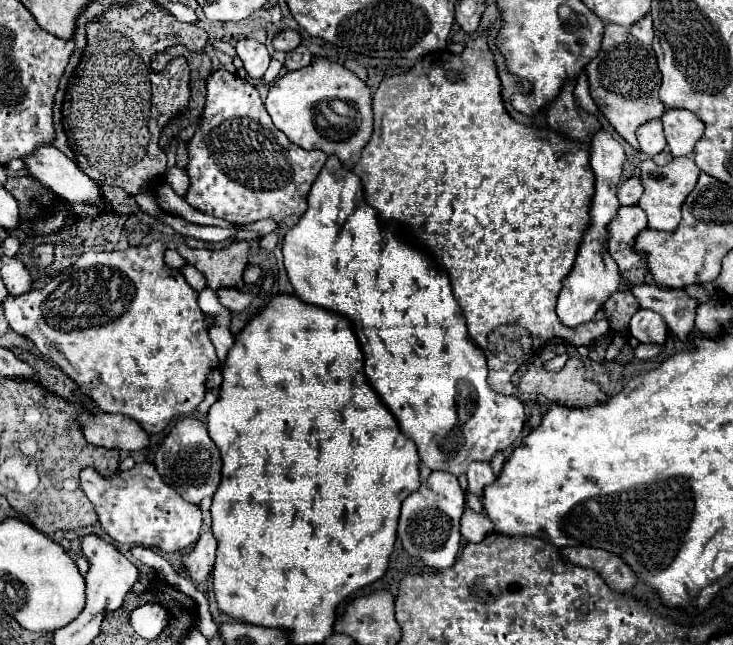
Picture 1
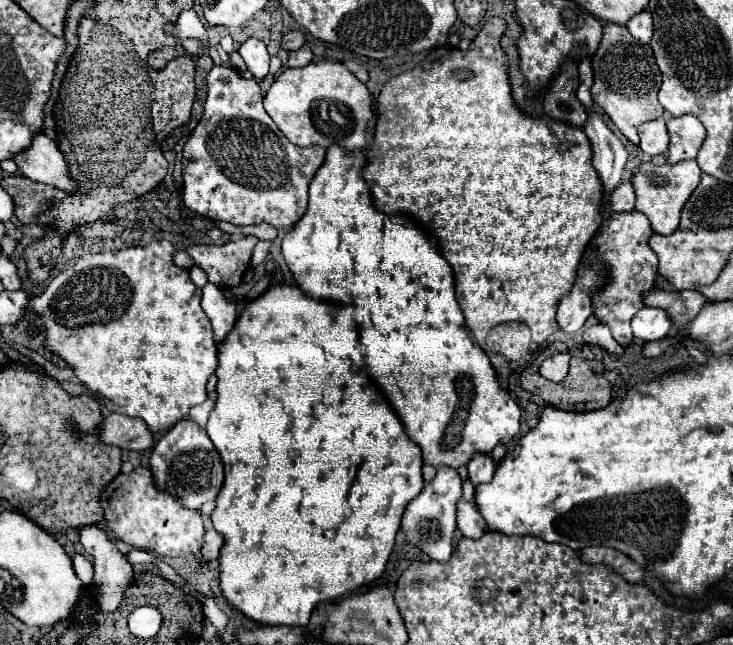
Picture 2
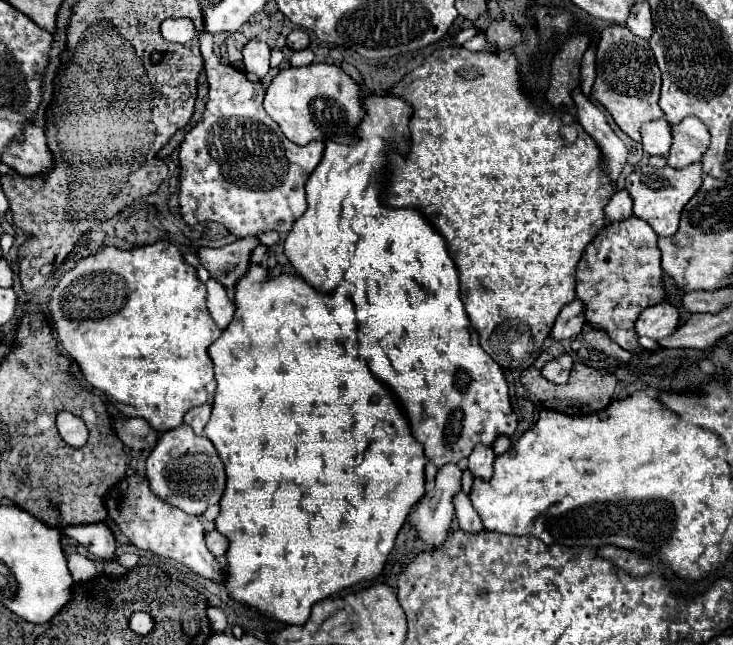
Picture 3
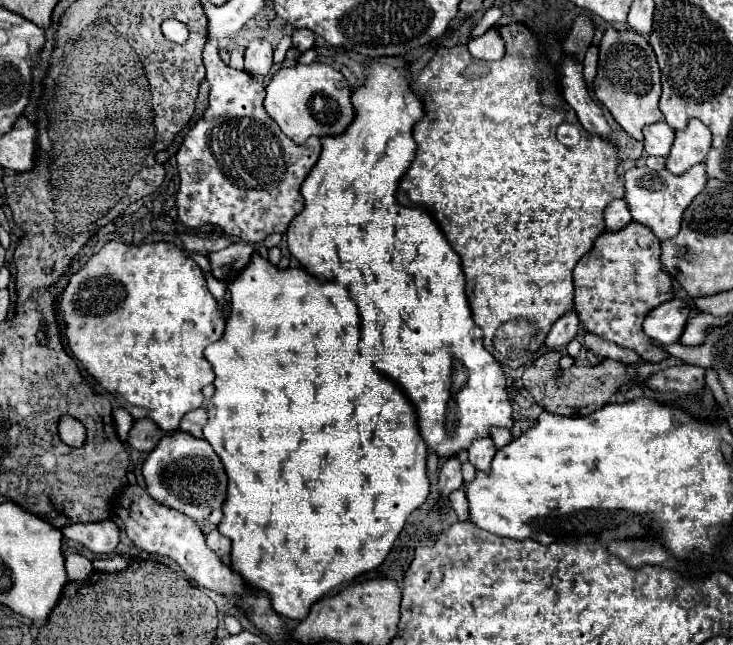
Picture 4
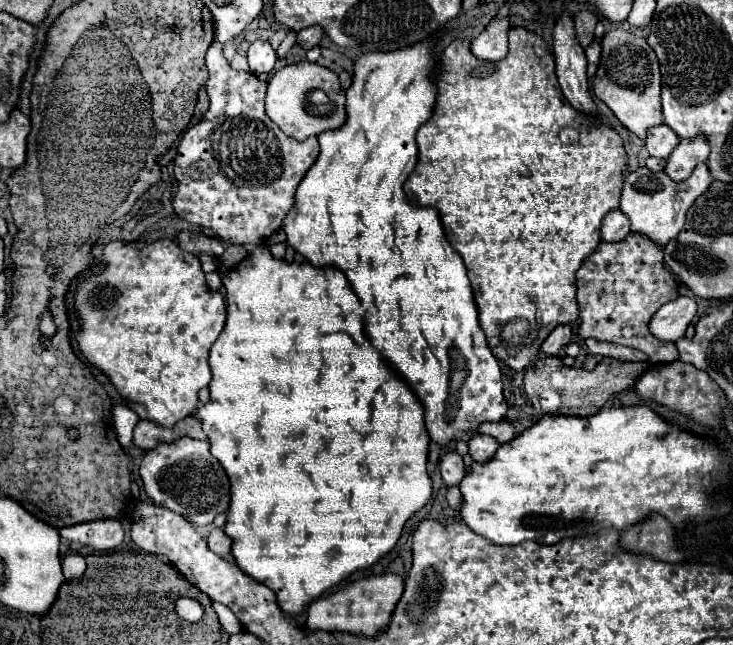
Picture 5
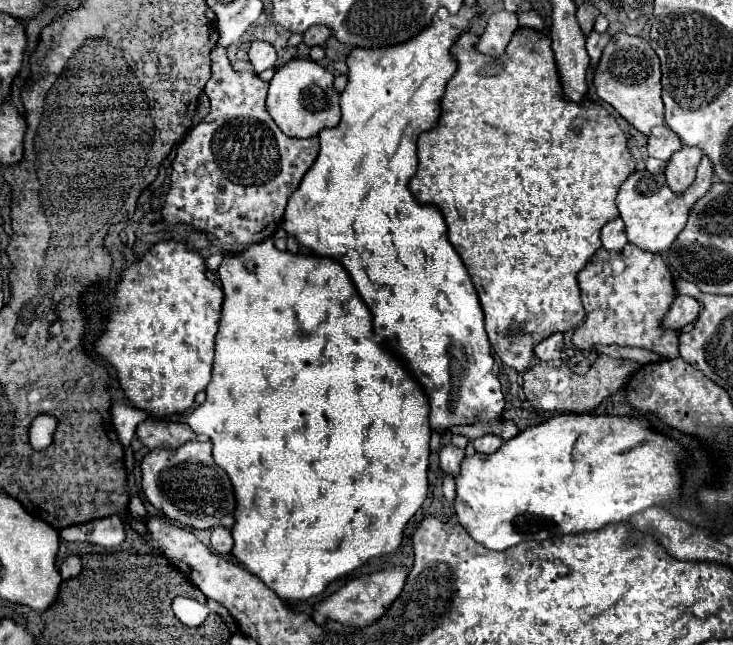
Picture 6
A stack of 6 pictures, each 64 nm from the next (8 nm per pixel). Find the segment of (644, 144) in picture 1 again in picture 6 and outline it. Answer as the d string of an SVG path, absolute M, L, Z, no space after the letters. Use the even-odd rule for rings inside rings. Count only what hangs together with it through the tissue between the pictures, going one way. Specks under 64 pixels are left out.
M656 126L652 128L648 136L648 156L660 158L660 160L670 160L670 156L682 148L680 138L666 126Z

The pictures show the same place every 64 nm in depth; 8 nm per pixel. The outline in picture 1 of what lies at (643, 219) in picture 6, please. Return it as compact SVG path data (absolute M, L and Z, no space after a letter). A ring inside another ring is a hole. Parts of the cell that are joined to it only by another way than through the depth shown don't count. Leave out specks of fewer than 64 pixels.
M688 156L674 158L672 162L664 164L664 166L656 166L652 162L652 158L648 158L640 164L640 170L642 170L642 180L644 180L644 196L640 198L638 206L646 212L648 226L656 228L656 230L674 230L682 220L680 208L698 180L698 174L700 174L698 166Z

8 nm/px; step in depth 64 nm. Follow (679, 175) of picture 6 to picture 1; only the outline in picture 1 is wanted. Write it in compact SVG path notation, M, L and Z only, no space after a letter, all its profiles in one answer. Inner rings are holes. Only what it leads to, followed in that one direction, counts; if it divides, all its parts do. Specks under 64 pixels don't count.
M666 108L662 114L664 134L672 156L688 156L704 134L704 122L686 108Z

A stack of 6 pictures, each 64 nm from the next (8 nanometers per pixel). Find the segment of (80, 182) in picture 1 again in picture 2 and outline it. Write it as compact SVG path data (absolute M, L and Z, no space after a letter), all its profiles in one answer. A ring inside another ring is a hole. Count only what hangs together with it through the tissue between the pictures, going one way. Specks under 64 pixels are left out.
M38 134L32 146L24 154L18 154L14 160L26 178L58 188L70 196L78 192L78 182L70 176L66 158L48 136Z

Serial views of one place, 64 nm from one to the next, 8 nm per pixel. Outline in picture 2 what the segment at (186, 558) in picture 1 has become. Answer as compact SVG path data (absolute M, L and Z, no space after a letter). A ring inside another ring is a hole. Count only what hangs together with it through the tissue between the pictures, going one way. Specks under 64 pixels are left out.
M206 530L204 544L202 544L202 562L212 562L218 558L222 546L222 536L216 530Z

